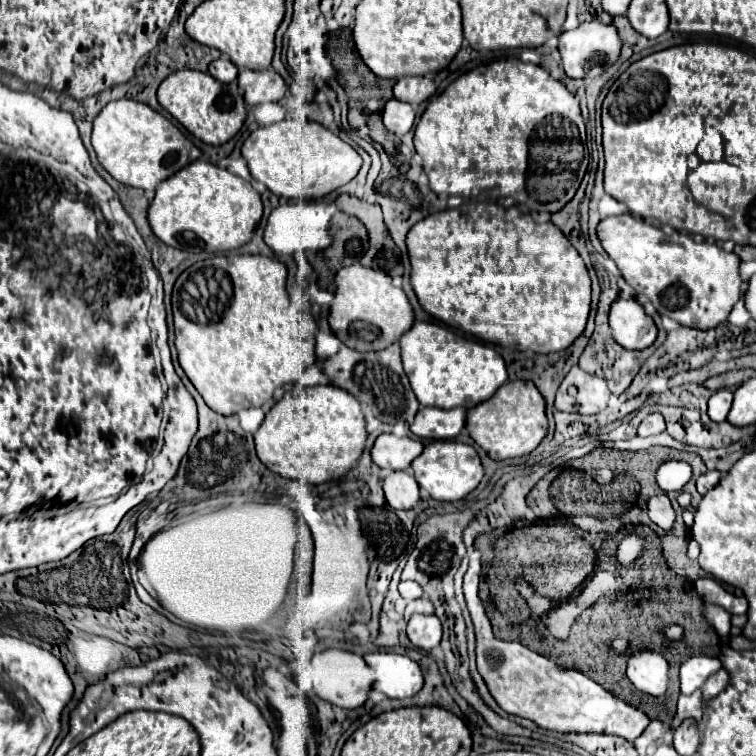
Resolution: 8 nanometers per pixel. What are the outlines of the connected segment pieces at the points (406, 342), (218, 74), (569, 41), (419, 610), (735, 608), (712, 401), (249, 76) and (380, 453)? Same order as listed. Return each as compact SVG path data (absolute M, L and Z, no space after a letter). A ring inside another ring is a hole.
M417 322L405 336L401 336L401 358L421 406L473 408L491 398L495 390L507 382L505 362L493 348L433 322Z
M217 58L209 64L209 74L223 84L229 84L237 78L237 66L229 58Z
M599 20L583 22L559 38L565 74L569 78L579 78L581 72L593 66L615 64L619 60L621 46L619 30L613 24L603 24Z
M425 596L419 600L413 600L405 608L405 618L409 620L411 614L433 614L433 604L429 604L429 600Z
M733 596L727 604L727 612L731 614L745 614L747 612L747 600L743 596Z
M717 390L711 398L709 398L709 418L713 422L723 422L727 418L727 412L731 408L731 400L733 400L733 394L729 390Z
M273 68L267 70L241 70L239 84L245 88L247 104L263 104L263 102L279 102L289 90L287 82Z
M381 434L381 436L375 440L373 448L371 448L371 456L373 456L373 462L375 462L377 466L381 466L379 477L382 482L382 488L383 480L385 480L391 472L409 470L414 476L411 462L413 462L421 452L423 452L423 444L421 444L417 438L409 438L409 436L399 438L399 436L395 436L395 434Z

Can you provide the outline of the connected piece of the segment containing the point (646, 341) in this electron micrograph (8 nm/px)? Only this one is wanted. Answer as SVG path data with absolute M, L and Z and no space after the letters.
M617 298L611 304L609 326L617 344L629 350L645 350L657 340L657 326L635 300Z

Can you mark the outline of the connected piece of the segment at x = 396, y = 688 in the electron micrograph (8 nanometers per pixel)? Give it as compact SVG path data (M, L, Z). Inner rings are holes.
M375 652L365 654L363 658L379 674L379 680L373 688L383 692L387 698L411 698L425 684L421 666L409 656L395 652Z

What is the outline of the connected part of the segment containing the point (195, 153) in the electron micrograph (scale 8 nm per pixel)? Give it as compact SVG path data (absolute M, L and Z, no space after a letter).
M121 98L109 102L93 122L91 144L103 168L121 184L155 192L157 184L201 156L201 150L149 104Z

